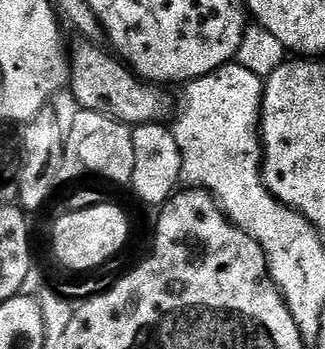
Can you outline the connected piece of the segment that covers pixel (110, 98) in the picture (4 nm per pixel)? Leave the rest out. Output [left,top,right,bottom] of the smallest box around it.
[70,42,174,126]

